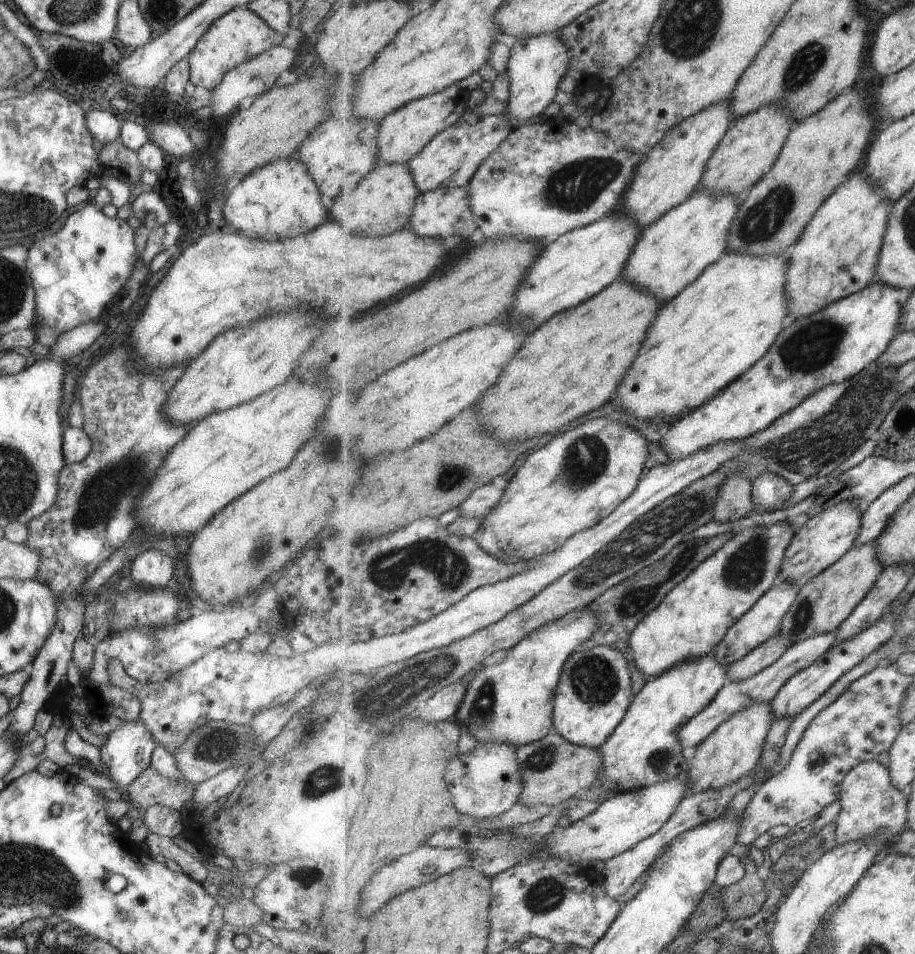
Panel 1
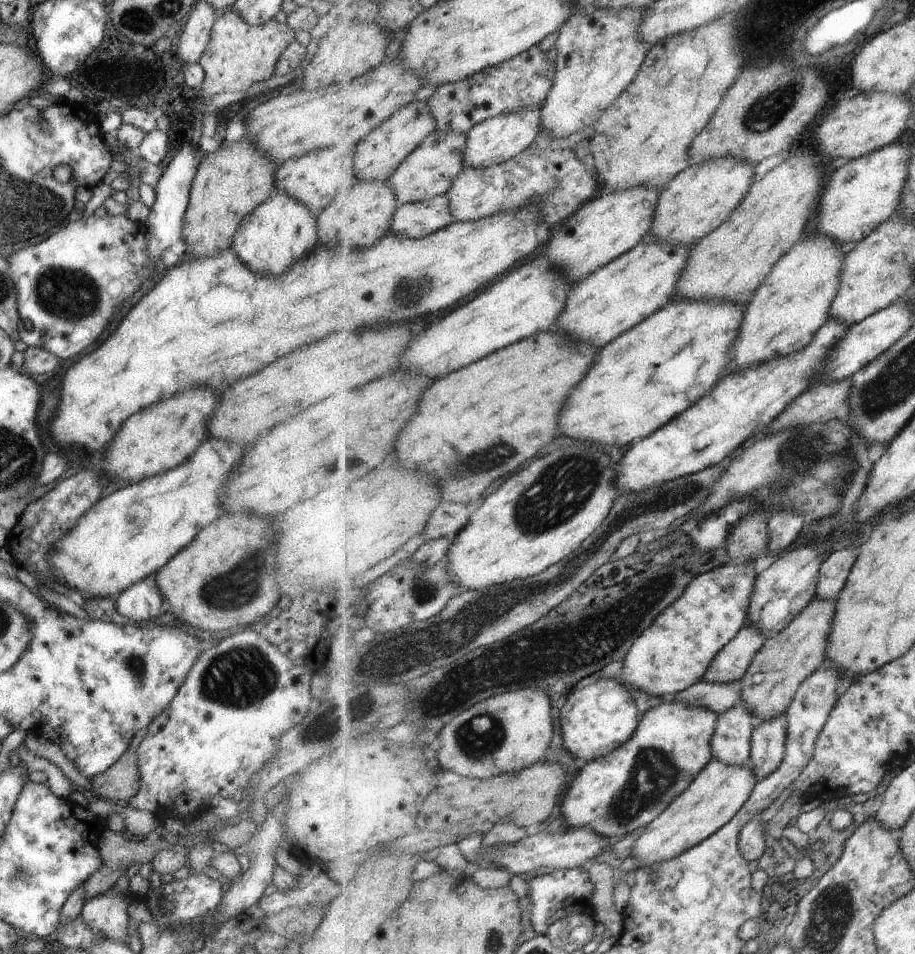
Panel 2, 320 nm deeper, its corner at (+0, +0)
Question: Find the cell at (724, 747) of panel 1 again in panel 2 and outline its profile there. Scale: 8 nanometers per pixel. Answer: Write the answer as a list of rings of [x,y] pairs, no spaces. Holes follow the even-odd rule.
[[[713,758],[704,770],[701,771],[698,778],[690,784],[690,787],[681,796],[678,796],[661,816],[658,816],[649,826],[646,826],[646,832],[643,831],[641,834],[638,834],[639,836],[637,836],[631,852],[631,857],[638,862],[638,867],[635,870],[677,858],[684,852],[695,848],[710,836],[713,836],[738,815],[738,812],[753,794],[757,782],[757,777],[754,776],[749,762],[743,767],[734,767]]]

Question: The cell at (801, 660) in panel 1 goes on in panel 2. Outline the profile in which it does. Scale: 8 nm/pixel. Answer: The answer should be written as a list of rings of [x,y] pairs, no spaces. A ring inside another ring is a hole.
[[[744,703],[719,715],[718,728],[712,740],[714,758],[726,765],[743,767],[750,760],[752,736],[762,723]]]

